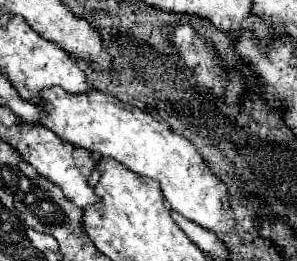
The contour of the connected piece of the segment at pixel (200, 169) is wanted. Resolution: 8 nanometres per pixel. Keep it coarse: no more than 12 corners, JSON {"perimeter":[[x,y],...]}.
{"perimeter":[[48,88],[42,124],[156,180],[172,210],[234,230],[190,140],[94,90]]}

